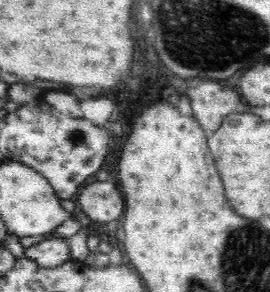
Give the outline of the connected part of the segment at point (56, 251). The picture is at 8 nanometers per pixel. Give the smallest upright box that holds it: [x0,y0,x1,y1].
[26,237,71,268]

